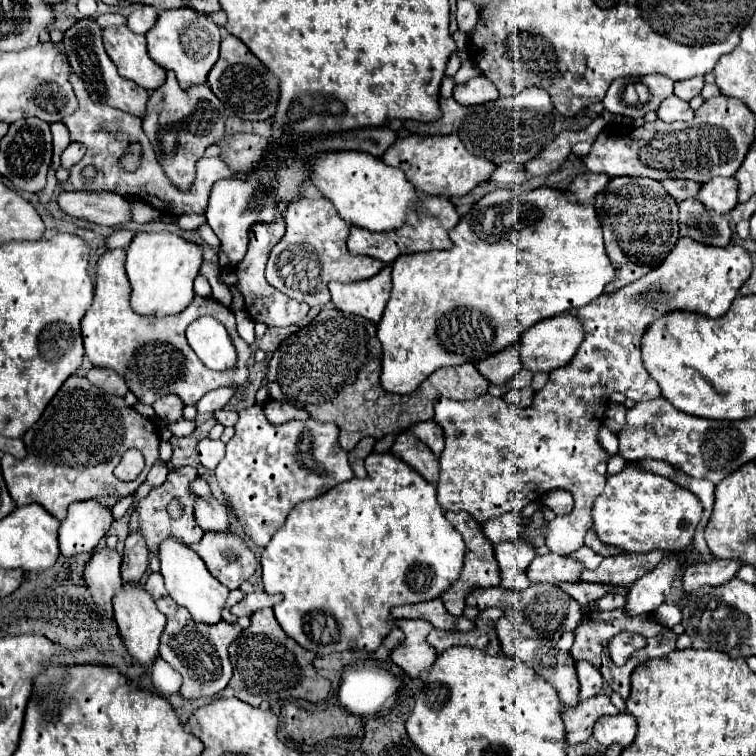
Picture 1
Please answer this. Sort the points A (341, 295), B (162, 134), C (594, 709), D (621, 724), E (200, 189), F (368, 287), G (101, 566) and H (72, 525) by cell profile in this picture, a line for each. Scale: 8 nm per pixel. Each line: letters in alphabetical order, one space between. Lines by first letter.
A F
B
C
D
E
G
H

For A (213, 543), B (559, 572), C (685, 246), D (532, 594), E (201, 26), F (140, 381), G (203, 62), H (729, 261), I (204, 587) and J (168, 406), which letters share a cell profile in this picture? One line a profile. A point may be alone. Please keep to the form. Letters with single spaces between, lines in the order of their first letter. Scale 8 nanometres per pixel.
A
B
C H
D
E G
F
I
J

